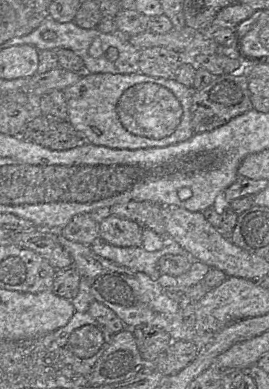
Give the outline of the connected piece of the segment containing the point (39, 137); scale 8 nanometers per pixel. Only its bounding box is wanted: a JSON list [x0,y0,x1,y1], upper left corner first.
[20,114,87,150]

